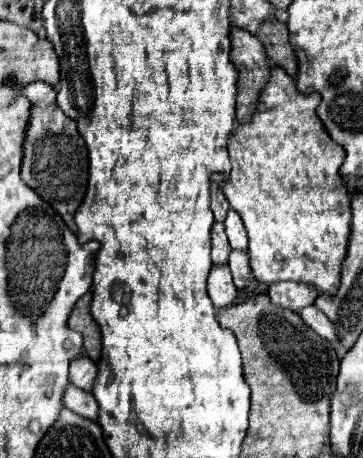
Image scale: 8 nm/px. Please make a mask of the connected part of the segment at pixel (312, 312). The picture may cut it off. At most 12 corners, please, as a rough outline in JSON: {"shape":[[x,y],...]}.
{"shape":[[311,306],[297,314],[325,340],[337,344],[333,324],[321,310]]}

